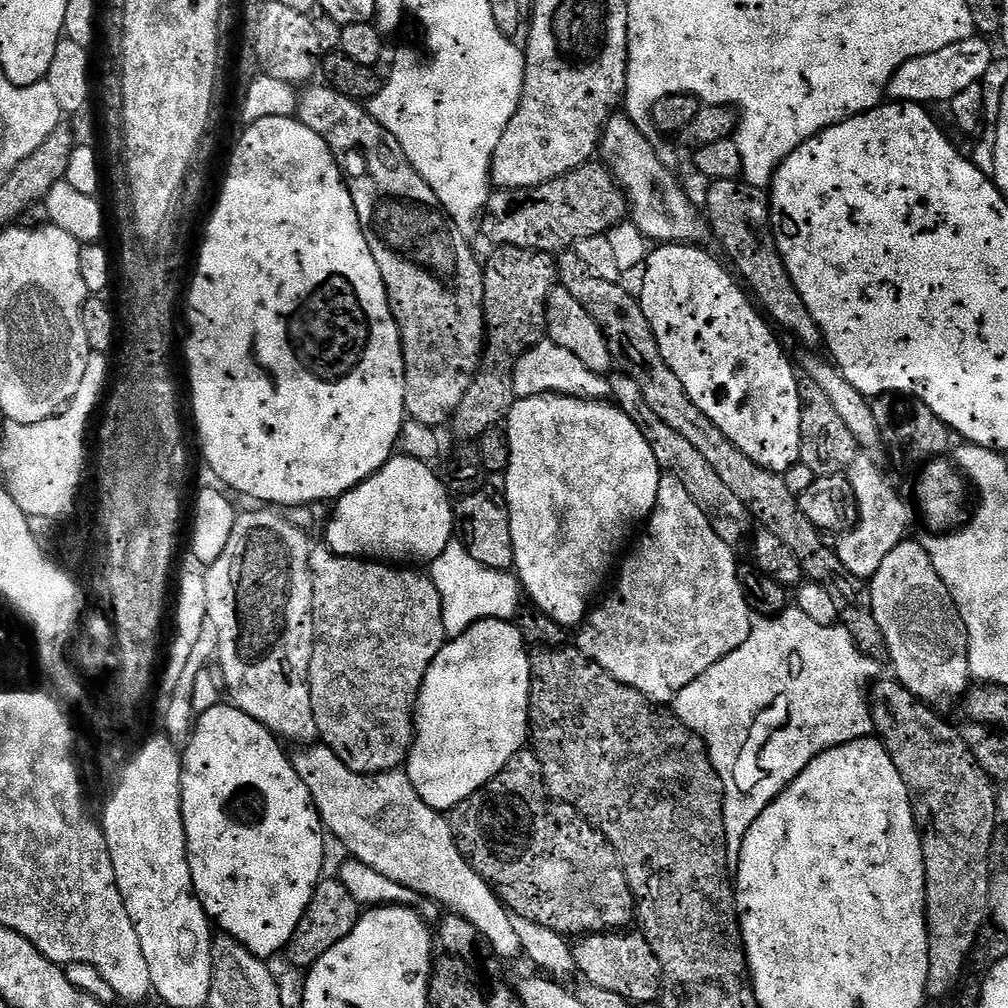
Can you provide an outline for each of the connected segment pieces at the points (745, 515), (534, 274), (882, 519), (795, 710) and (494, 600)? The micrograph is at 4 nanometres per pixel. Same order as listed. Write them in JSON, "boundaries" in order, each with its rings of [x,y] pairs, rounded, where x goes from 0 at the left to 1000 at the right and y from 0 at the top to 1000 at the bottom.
{"boundaries":[[[[611,371],[606,374],[606,378],[606,396],[611,404],[622,411],[625,419],[629,419],[633,427],[637,427],[637,435],[641,435],[645,446],[649,446],[649,454],[653,454],[656,469],[673,474],[677,482],[685,486],[685,494],[688,494],[688,498],[696,502],[696,506],[702,511],[703,518],[708,522],[708,530],[712,530],[716,538],[733,542],[739,535],[739,539],[748,524],[746,511],[740,506],[740,502],[736,502],[735,496],[720,483],[716,474],[712,474],[712,469],[704,462],[704,458],[700,458],[700,454],[696,454],[696,449],[684,437],[677,435],[673,427],[661,423],[661,419],[657,419],[657,415],[649,411],[648,404],[641,399],[641,394],[637,391],[637,383],[633,383],[629,375]]],[[[499,244],[491,249],[484,262],[482,258],[479,263],[480,351],[466,387],[462,387],[462,395],[454,399],[454,407],[446,418],[446,426],[456,438],[475,438],[482,427],[495,425],[503,418],[514,396],[510,391],[510,363],[514,363],[518,353],[541,336],[544,297],[554,282],[554,258],[549,251]]],[[[853,450],[849,456],[843,461],[839,467],[843,482],[847,486],[847,494],[849,500],[853,504],[851,506],[851,514],[849,520],[842,528],[836,529],[832,533],[831,538],[828,537],[827,543],[831,554],[835,558],[835,562],[839,562],[839,565],[843,565],[843,569],[854,571],[856,575],[864,576],[867,569],[871,569],[871,562],[875,562],[879,550],[883,550],[883,546],[887,546],[887,542],[891,542],[902,531],[901,528],[901,504],[897,501],[897,496],[891,489],[885,485],[883,477],[877,473],[877,468],[864,456],[864,451]]],[[[786,601],[772,611],[747,614],[744,633],[740,633],[732,645],[708,657],[700,669],[688,673],[685,681],[671,689],[671,711],[696,731],[718,781],[722,857],[734,854],[736,835],[752,808],[786,779],[809,750],[832,738],[860,734],[866,729],[861,682],[874,670],[869,659],[872,659],[870,652],[860,651],[832,618],[812,621],[812,617],[800,613],[800,609]]],[[[449,538],[435,550],[435,554],[428,557],[427,570],[431,581],[435,581],[435,589],[438,593],[438,617],[440,618],[440,630],[447,633],[457,631],[466,621],[470,621],[476,615],[503,615],[505,617],[513,614],[517,606],[516,591],[518,595],[518,584],[516,576],[507,566],[495,567],[478,562],[478,558],[466,554],[462,542],[458,538]]]]}

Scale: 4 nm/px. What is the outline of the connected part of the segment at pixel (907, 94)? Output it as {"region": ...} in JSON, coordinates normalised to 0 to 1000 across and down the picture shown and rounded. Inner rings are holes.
{"region":[[[965,34],[961,40],[946,42],[927,54],[919,54],[899,62],[881,82],[880,94],[886,100],[898,103],[939,104],[950,93],[954,93],[954,89],[971,83],[975,74],[978,73],[978,69],[981,69],[986,59],[986,52],[980,44],[983,43],[979,39]]]}

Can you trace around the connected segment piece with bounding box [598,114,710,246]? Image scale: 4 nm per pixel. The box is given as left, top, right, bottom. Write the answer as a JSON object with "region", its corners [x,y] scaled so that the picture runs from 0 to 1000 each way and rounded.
{"region":[[[608,113],[595,134],[594,154],[604,171],[614,181],[619,192],[623,196],[625,207],[625,218],[633,228],[640,234],[643,240],[654,240],[655,242],[689,242],[691,244],[703,237],[704,227],[699,211],[693,205],[686,202],[685,196],[679,190],[678,182],[659,164],[657,156],[651,152],[651,147],[639,136],[640,128],[630,123],[621,113]]]}

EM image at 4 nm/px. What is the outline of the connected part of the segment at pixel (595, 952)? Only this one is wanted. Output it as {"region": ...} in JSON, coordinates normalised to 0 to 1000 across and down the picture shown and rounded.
{"region":[[[608,923],[589,925],[572,932],[569,937],[571,961],[584,976],[619,987],[631,998],[647,996],[656,991],[659,978],[659,963],[653,954],[653,946],[634,924]]]}

